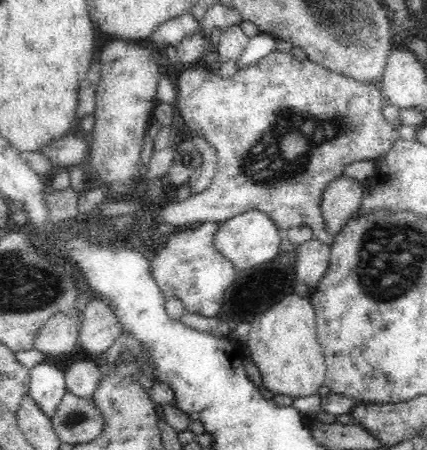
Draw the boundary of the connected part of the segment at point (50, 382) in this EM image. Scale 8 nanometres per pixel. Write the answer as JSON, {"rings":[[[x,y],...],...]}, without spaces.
{"rings":[[[38,364],[32,368],[30,398],[46,418],[56,418],[56,412],[68,394],[66,374],[50,364]]]}

